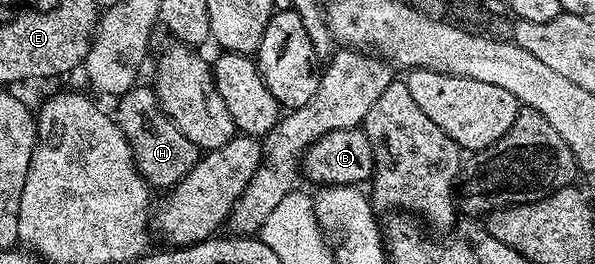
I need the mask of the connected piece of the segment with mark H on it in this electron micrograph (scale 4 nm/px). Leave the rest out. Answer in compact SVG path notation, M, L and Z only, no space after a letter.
M135 86L129 88L117 101L117 123L120 125L130 149L134 152L134 162L138 173L145 178L151 189L169 190L192 170L200 159L200 150L170 121L170 117L160 110L158 93L153 87Z

